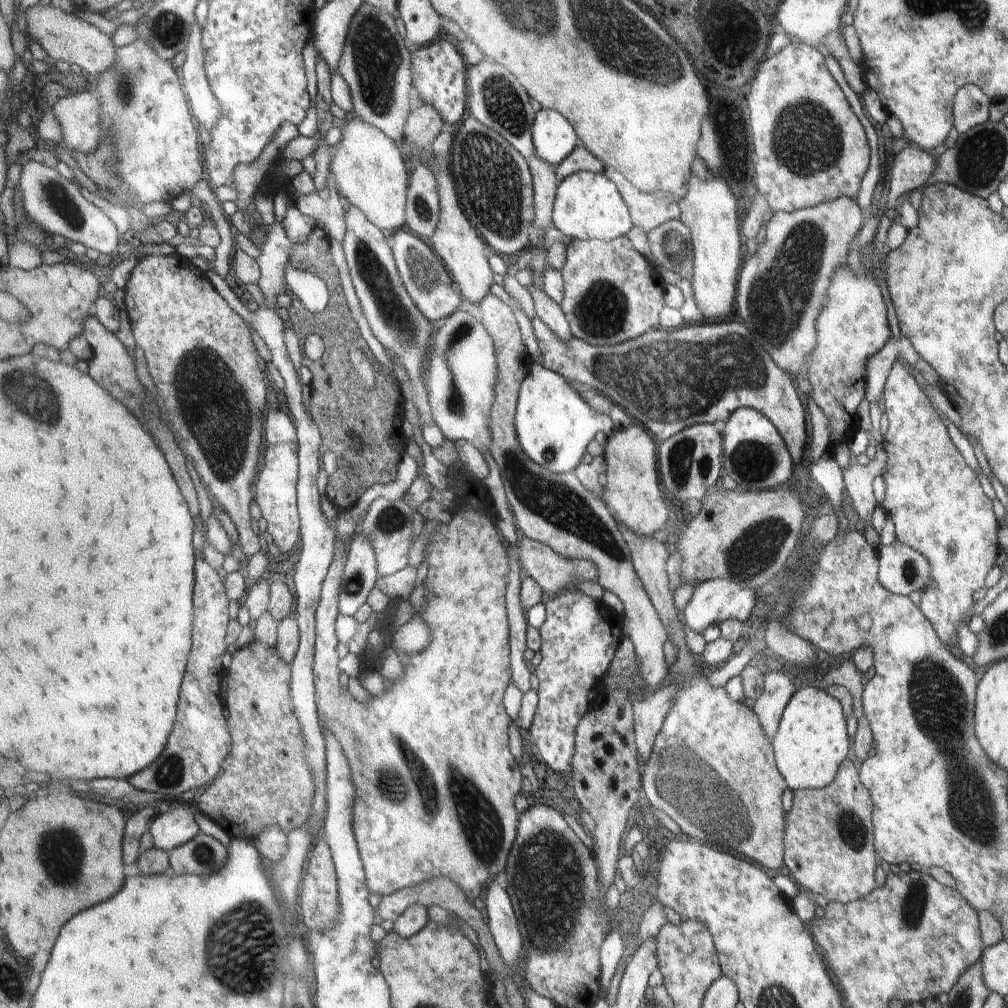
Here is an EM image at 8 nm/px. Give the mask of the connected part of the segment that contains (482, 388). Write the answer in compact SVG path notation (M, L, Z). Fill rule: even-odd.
M463 307L439 324L426 361L425 383L435 422L448 438L464 439L478 450L492 449L492 410L500 380L498 348L475 309Z

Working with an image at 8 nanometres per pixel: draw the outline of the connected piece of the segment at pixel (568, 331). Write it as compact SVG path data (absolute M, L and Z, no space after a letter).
M536 283L530 286L529 290L533 294L538 317L542 318L562 340L570 342L572 336L575 335L573 334L570 320L568 320L563 310L563 304L556 302L545 290L540 290Z

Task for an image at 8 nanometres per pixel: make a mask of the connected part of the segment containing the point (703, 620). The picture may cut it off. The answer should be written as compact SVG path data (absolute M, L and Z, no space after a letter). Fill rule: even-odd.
M710 578L710 580L704 580L698 584L693 599L685 608L685 624L698 634L702 634L710 624L720 625L730 618L739 620L743 624L752 614L755 605L756 596L752 588L744 588L743 583L738 580L730 580L730 578Z

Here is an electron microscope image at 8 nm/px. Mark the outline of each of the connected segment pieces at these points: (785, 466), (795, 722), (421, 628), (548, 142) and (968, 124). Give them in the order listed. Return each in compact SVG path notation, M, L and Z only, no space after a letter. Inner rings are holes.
M741 407L721 426L722 436L725 437L725 464L722 466L741 490L762 491L776 489L776 486L786 487L788 480L793 477L794 462L786 442L764 414L756 409Z
M813 680L810 685L798 690L788 702L774 734L772 749L787 789L794 791L829 786L836 779L838 768L847 759L850 750L842 704L825 689L819 689Z
M415 613L413 619L393 635L394 649L400 654L418 654L424 652L432 642L432 630Z
M554 109L539 112L533 136L537 155L556 167L582 145L575 126Z
M966 84L956 92L952 114L954 127L960 135L989 121L989 106L992 102L990 96L986 96L982 88L976 88L974 84Z

